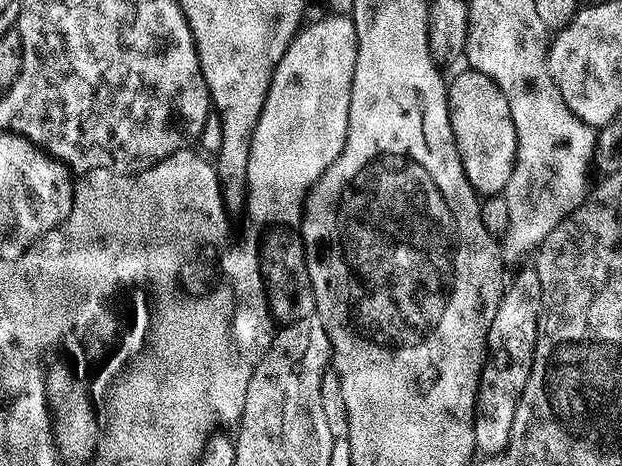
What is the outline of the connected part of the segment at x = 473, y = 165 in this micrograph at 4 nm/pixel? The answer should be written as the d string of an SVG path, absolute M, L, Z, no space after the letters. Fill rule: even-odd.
M474 69L466 70L451 77L446 86L453 138L473 189L483 197L498 196L510 181L517 153L510 107L502 89L489 76Z

